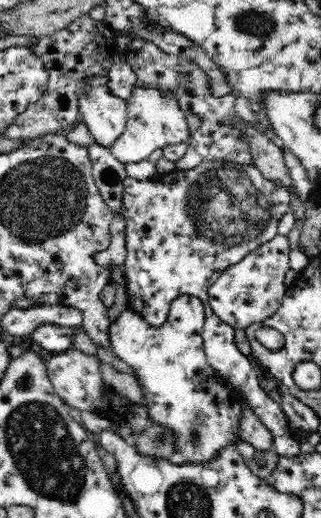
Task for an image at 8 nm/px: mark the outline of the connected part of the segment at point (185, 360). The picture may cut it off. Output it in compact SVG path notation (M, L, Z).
M185 294L172 301L168 317L160 326L149 325L137 312L127 309L120 313L109 327L112 351L129 367L133 367L133 373L139 379L139 385L147 401L148 420L151 424L169 429L169 432L175 435L175 449L185 457L187 463L195 465L212 461L219 455L221 449L236 446L242 441L239 435L241 398L233 407L223 403L217 409L217 415L221 413L221 417L215 419L215 387L211 387L211 393L207 393L205 389L207 381L201 379L201 365L208 364L206 355L203 355L202 331L205 318L202 301L198 297Z

